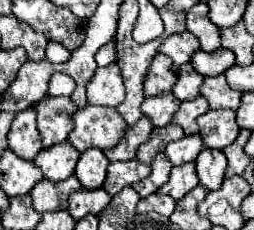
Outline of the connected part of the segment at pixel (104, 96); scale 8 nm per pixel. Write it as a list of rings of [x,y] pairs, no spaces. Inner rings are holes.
[[[117,63],[99,67],[87,85],[87,103],[117,107],[125,99],[123,77]]]

